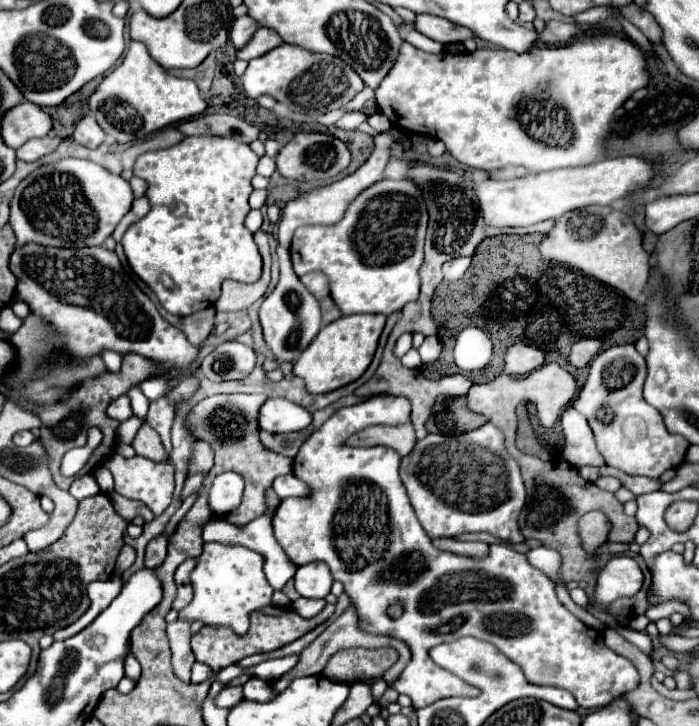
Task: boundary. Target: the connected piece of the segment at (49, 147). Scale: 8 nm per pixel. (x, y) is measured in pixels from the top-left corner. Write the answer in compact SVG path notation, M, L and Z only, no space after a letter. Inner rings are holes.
M41 138L41 140L29 140L27 144L23 144L19 150L17 150L17 158L19 160L25 160L25 162L35 162L51 152L55 152L61 144L61 138Z

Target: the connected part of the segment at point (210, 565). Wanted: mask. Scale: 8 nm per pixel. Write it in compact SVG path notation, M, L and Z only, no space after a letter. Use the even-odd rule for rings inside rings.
M205 544L197 568L191 572L195 590L193 602L179 612L181 620L203 620L207 626L229 626L236 634L244 635L250 626L249 614L271 604L273 588L263 574L263 558L243 546Z

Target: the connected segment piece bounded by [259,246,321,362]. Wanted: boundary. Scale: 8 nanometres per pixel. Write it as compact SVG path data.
M279 246L277 254L280 264L279 284L261 304L259 320L263 326L265 342L269 344L275 360L281 358L281 362L295 362L301 356L301 352L311 344L311 340L317 336L317 332L321 330L321 304L299 282L297 274L293 272L289 250Z

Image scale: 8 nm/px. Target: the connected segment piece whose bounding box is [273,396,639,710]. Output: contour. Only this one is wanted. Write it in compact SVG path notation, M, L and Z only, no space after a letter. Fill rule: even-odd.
M375 396L367 402L361 402L361 404L355 404L355 406L347 406L347 408L341 408L337 410L319 430L315 430L301 446L299 454L293 458L293 474L297 478L301 478L303 482L307 482L311 486L311 496L307 496L305 500L297 500L297 498L285 498L281 500L275 514L273 514L273 530L275 530L275 538L277 542L281 544L281 548L285 550L287 558L295 562L295 566L303 566L303 564L309 564L309 562L315 562L315 560L321 560L325 562L329 568L331 568L331 576L335 580L339 580L345 588L345 594L349 596L351 600L351 606L355 608L357 612L357 620L359 620L359 626L361 630L369 632L369 634L383 634L383 636L391 636L391 638L397 638L401 642L405 642L411 650L411 660L409 664L405 666L405 670L401 672L399 680L395 680L393 688L399 692L399 694L407 694L411 700L413 700L413 708L425 708L441 698L449 698L449 696L474 696L478 695L478 690L463 682L456 676L451 677L451 672L437 666L431 656L429 656L429 650L437 644L443 644L443 642L453 642L457 638L463 638L463 636L473 636L473 638L481 638L485 642L491 642L501 654L505 654L507 658L511 658L515 664L521 666L525 678L531 682L531 684L541 684L541 686L557 686L557 688L565 688L569 690L577 702L581 704L581 708L601 708L601 706L607 706L607 702L611 702L617 694L621 692L629 692L633 688L639 686L639 674L637 674L637 668L633 666L631 660L615 654L611 648L605 646L603 642L603 634L599 630L593 630L589 626L585 626L581 620L577 620L559 600L557 600L557 594L555 594L555 584L545 576L541 574L537 568L533 568L527 560L525 554L521 552L515 552L513 548L509 548L509 544L493 544L491 550L489 550L489 556L487 558L481 558L481 560L473 560L473 558L465 558L465 556L457 556L457 554L451 554L451 552L441 552L437 550L433 544L431 544L431 538L425 534L425 530L421 528L417 516L415 516L415 510L407 498L407 492L405 492L405 486L399 478L399 464L401 464L401 456L393 450L393 448L387 448L387 446L373 446L373 448L349 448L345 446L343 442L353 434L353 432L359 432L367 426L375 426L375 424L385 424L385 422L393 422L393 424L403 424L411 418L411 404L401 398L401 396ZM395 602L401 602L403 604L403 614L399 618L389 618L387 616L387 608Z

